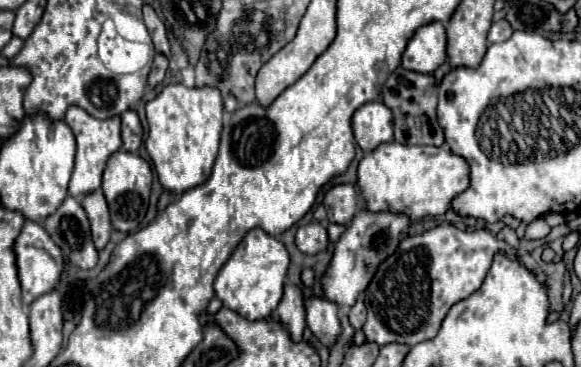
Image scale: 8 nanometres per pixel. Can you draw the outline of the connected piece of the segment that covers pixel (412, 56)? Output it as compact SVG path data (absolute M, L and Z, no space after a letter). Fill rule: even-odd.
M443 23L423 25L403 53L403 67L417 73L433 73L447 59L447 35Z

